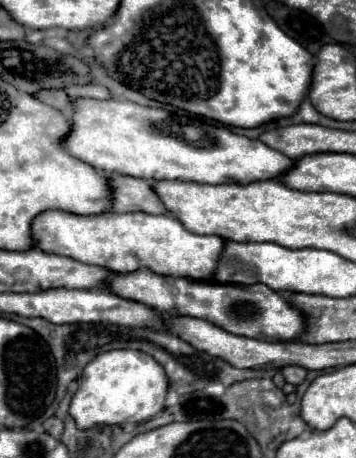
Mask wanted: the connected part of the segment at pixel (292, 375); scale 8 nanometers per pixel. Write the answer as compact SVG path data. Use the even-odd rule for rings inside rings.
M284 366L284 368L282 368L282 374L284 374L286 382L290 382L290 384L294 384L294 386L298 386L300 382L304 382L306 372L308 372L308 370L302 368L302 366Z

